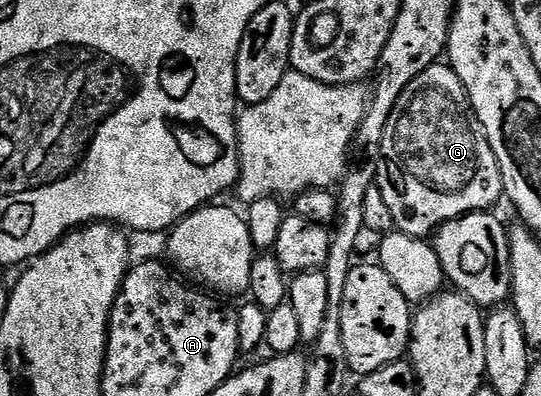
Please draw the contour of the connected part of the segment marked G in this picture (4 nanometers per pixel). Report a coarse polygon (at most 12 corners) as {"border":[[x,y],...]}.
{"border":[[460,75],[402,94],[387,183],[395,223],[431,237],[505,195]]}

